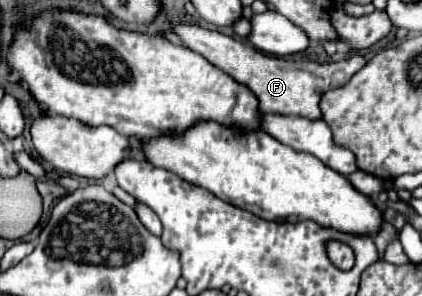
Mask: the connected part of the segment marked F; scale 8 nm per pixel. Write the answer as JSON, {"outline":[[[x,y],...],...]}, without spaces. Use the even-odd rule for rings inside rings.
{"outline":[[[174,25],[172,31],[180,37],[180,41],[200,53],[214,67],[228,73],[236,83],[246,85],[258,99],[260,111],[280,111],[280,115],[304,115],[308,119],[320,119],[320,97],[344,83],[366,65],[362,55],[354,55],[340,63],[314,63],[314,61],[286,61],[272,55],[266,55],[252,47],[250,43],[236,41],[220,31],[210,31],[200,25]]]}

